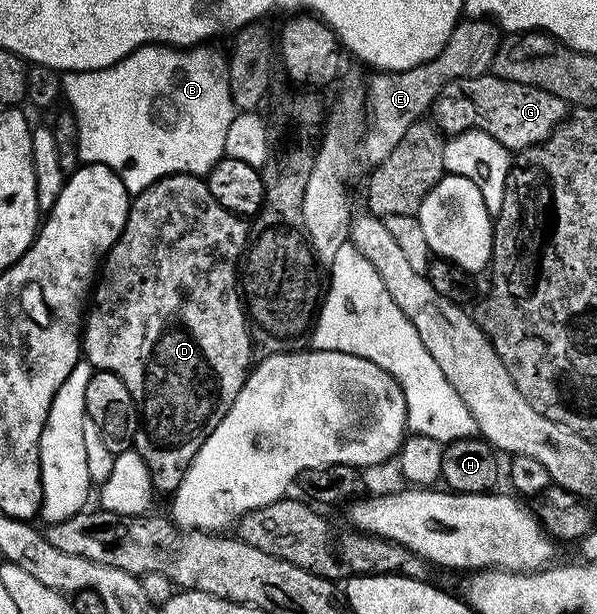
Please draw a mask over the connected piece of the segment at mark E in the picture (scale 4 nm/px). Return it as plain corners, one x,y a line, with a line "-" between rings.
467,17
456,23
449,32
445,45
432,55
429,61
417,65
413,69
394,73
375,73
371,79
371,95
369,91
369,118
361,135
361,155
371,165
385,161
393,149
397,149
401,137
409,125
420,122
423,115
432,110
435,99
449,85
458,79
472,79
490,72
491,62
499,48
501,31
494,22
483,17

